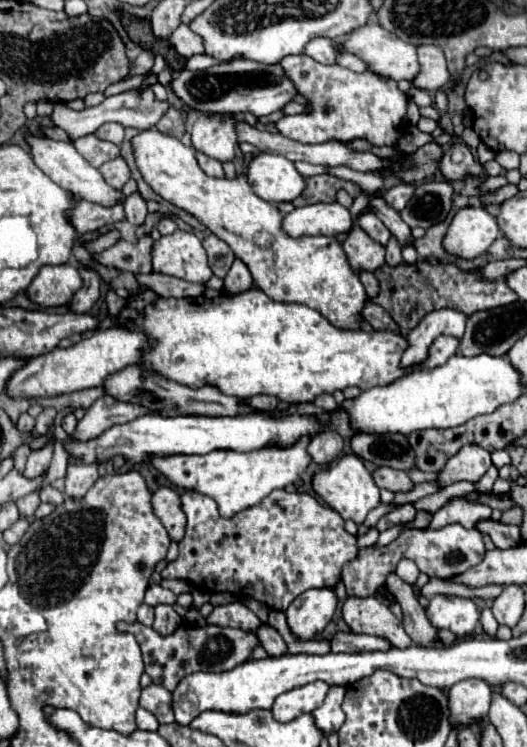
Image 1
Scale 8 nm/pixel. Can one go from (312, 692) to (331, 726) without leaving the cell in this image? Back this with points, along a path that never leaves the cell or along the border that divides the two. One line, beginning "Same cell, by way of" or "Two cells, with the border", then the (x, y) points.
Two cells, with the border (311, 714), (317, 707), (323, 704), (327, 693), (331, 690), (331, 686)

